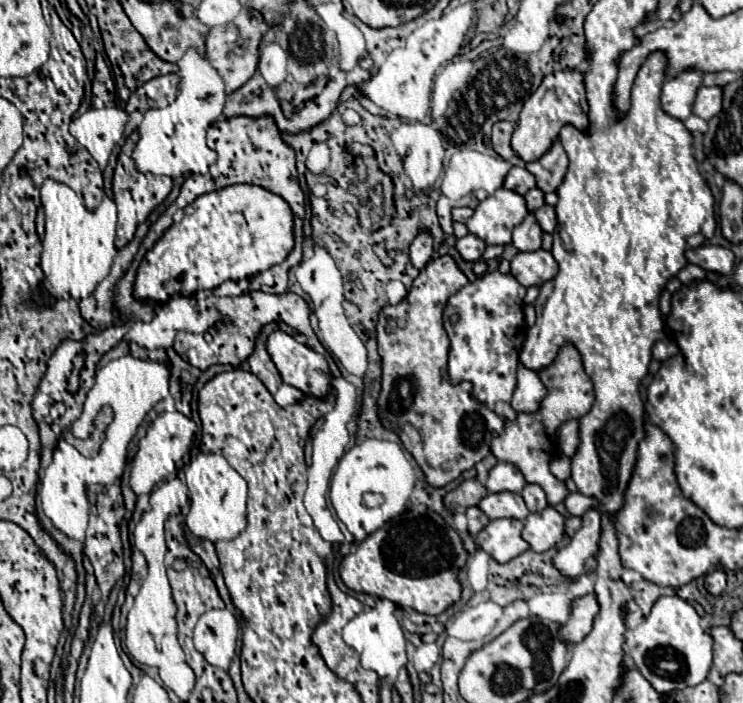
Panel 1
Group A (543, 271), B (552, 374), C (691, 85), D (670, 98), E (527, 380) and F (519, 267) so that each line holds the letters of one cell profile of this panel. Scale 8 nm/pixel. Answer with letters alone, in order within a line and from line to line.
A F
B
C D
E

